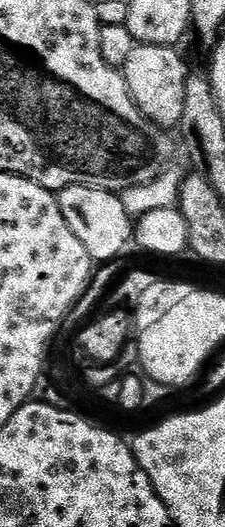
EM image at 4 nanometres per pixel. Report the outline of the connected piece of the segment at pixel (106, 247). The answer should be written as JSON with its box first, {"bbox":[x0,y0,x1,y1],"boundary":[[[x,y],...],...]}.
{"bbox":[58,185,134,265],"boundary":[[[70,185],[58,192],[62,217],[66,217],[66,225],[82,241],[86,253],[97,264],[108,265],[124,251],[127,243],[134,239],[134,219],[126,213],[119,194],[107,191],[101,187],[87,187],[86,185]]]}

